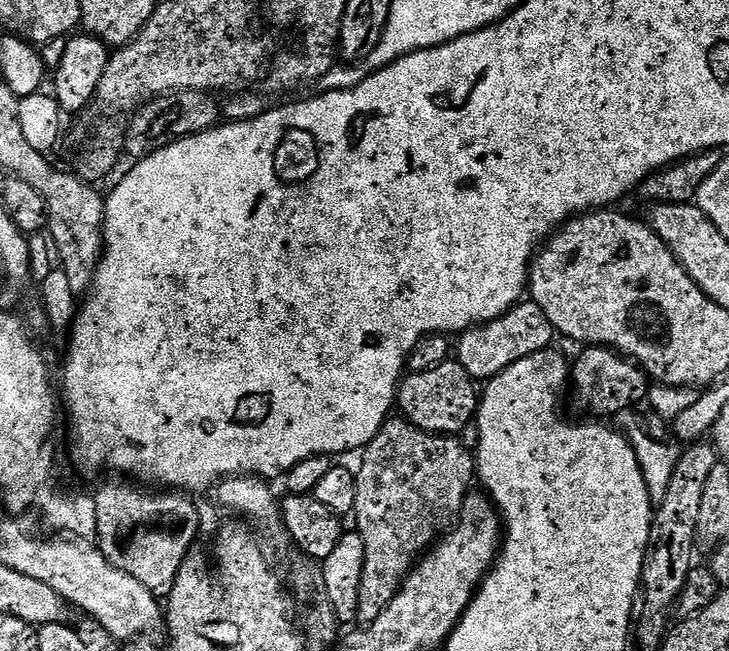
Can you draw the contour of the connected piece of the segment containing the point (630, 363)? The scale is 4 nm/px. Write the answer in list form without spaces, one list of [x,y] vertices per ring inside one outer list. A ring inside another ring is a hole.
[[[588,346],[581,352],[584,353],[574,360],[570,368],[570,392],[576,395],[578,407],[593,412],[596,418],[613,418],[620,411],[635,409],[647,401],[650,378],[636,361],[603,346]]]

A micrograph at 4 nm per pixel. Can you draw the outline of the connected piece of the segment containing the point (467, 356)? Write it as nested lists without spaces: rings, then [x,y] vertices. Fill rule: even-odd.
[[[521,302],[511,308],[506,314],[494,318],[488,324],[477,324],[475,328],[468,328],[459,333],[454,344],[454,356],[466,373],[476,382],[493,380],[502,370],[522,362],[522,358],[530,358],[530,354],[538,354],[544,348],[553,347],[554,329],[550,318],[542,314],[538,305],[531,302]]]

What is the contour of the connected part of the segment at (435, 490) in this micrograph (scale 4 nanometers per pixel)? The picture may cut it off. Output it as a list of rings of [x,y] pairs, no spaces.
[[[389,419],[380,433],[363,449],[364,461],[360,468],[355,469],[358,498],[354,528],[359,532],[362,542],[366,542],[366,562],[362,566],[362,586],[358,594],[356,615],[361,625],[374,622],[374,618],[378,618],[378,614],[390,606],[417,561],[451,529],[464,509],[464,502],[473,487],[471,484],[474,484],[476,462],[473,453],[463,445],[460,438],[424,432],[407,419],[397,419]]]

